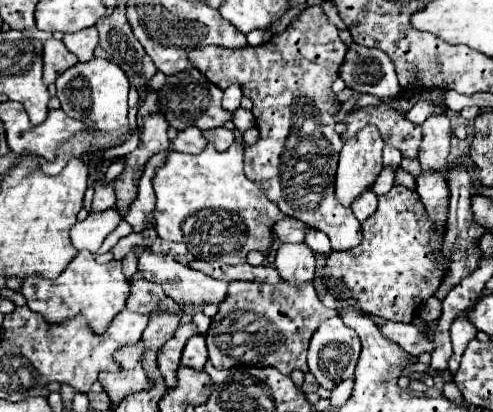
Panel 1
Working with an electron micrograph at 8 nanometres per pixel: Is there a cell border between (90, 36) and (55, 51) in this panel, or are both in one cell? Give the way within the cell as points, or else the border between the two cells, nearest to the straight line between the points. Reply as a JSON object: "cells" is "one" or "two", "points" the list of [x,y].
{"cells":"two","points":[[62,41],[64,42],[66,49],[68,49],[68,51],[71,51],[74,55],[76,55],[79,62]]}

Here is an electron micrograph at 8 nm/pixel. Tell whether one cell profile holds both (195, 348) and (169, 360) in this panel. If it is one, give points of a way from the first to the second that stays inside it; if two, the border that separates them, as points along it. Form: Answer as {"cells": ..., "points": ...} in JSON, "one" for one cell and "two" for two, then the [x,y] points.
{"cells":"two","points":[[181,366],[182,351],[184,350],[186,343],[195,334],[198,334]]}

